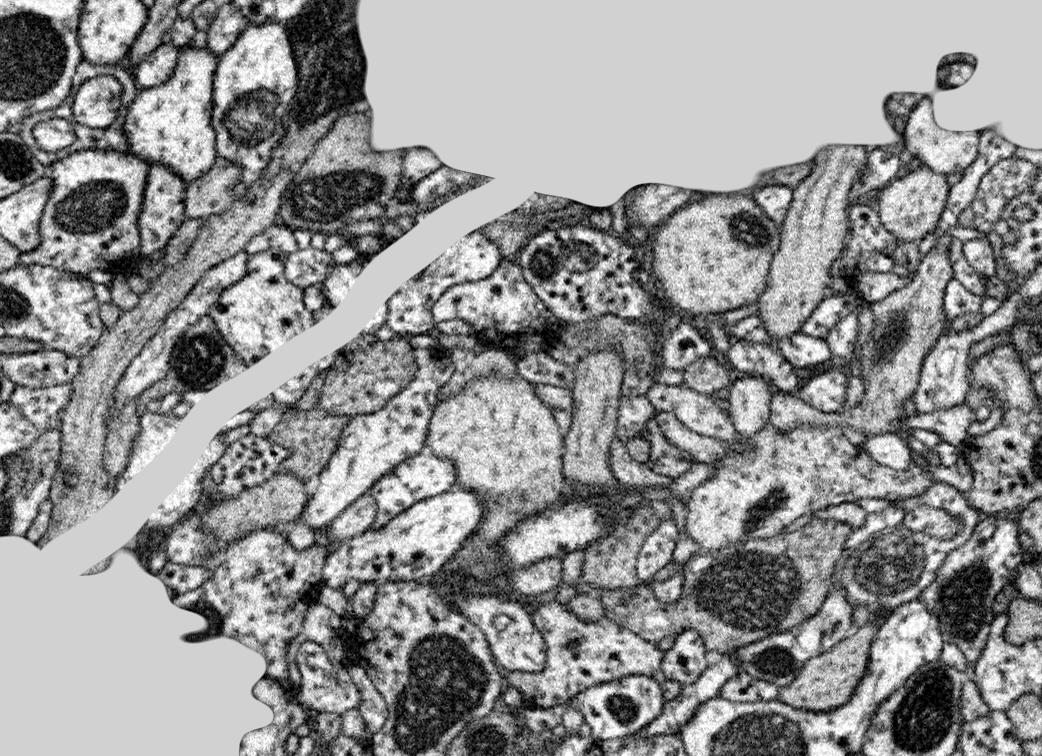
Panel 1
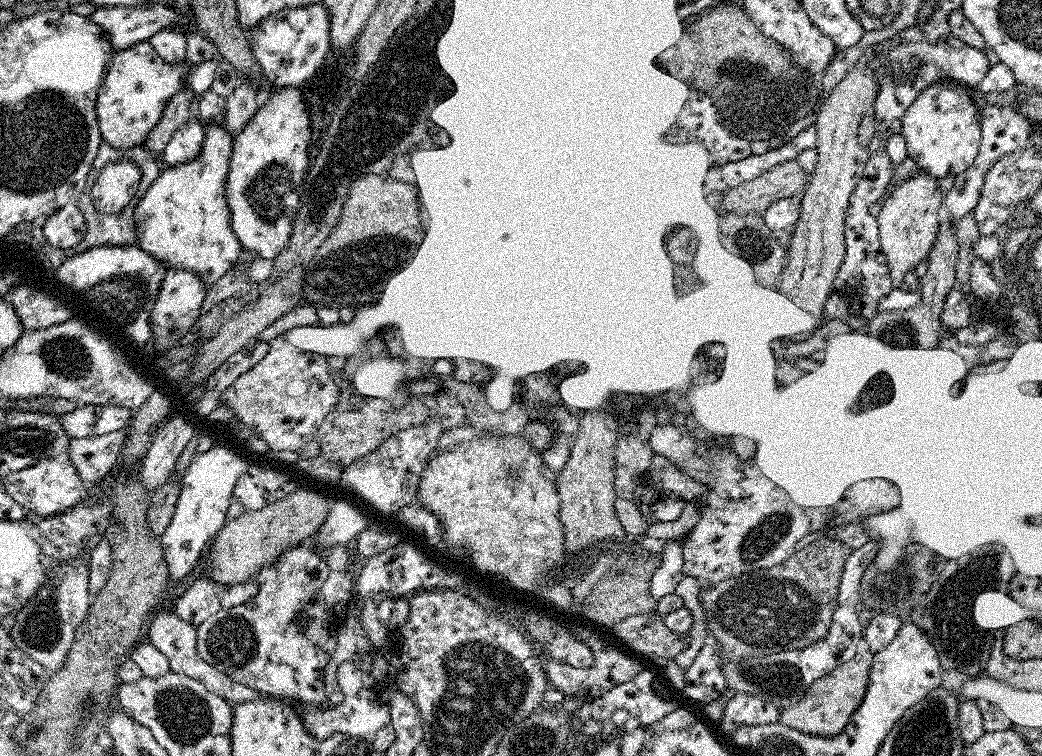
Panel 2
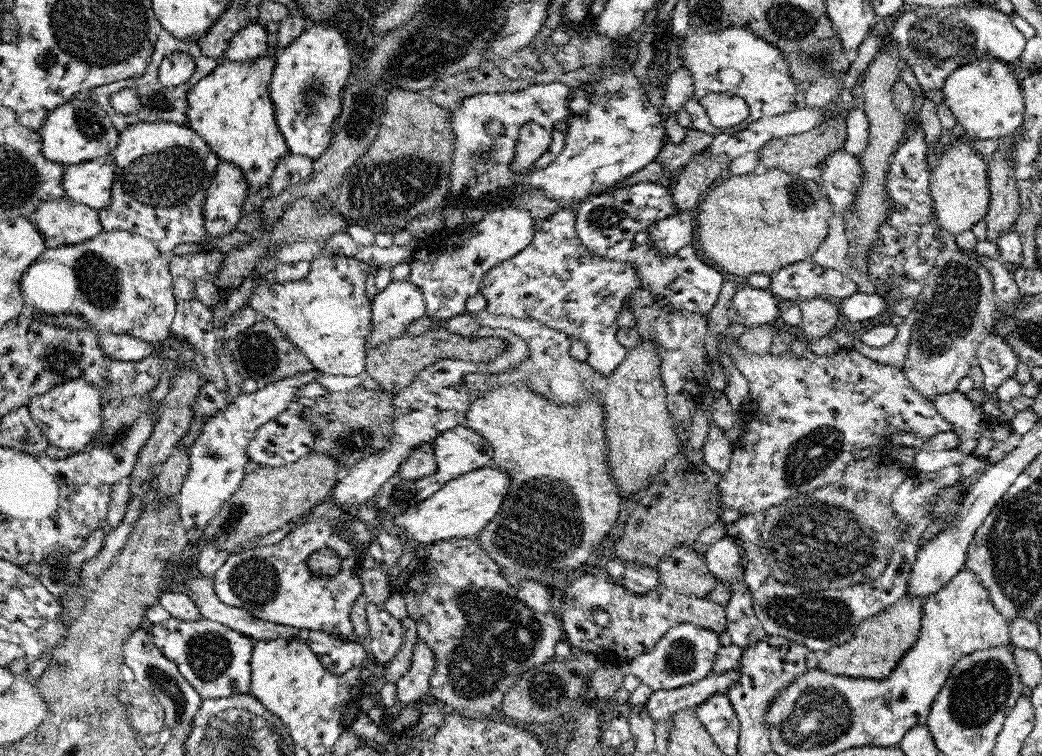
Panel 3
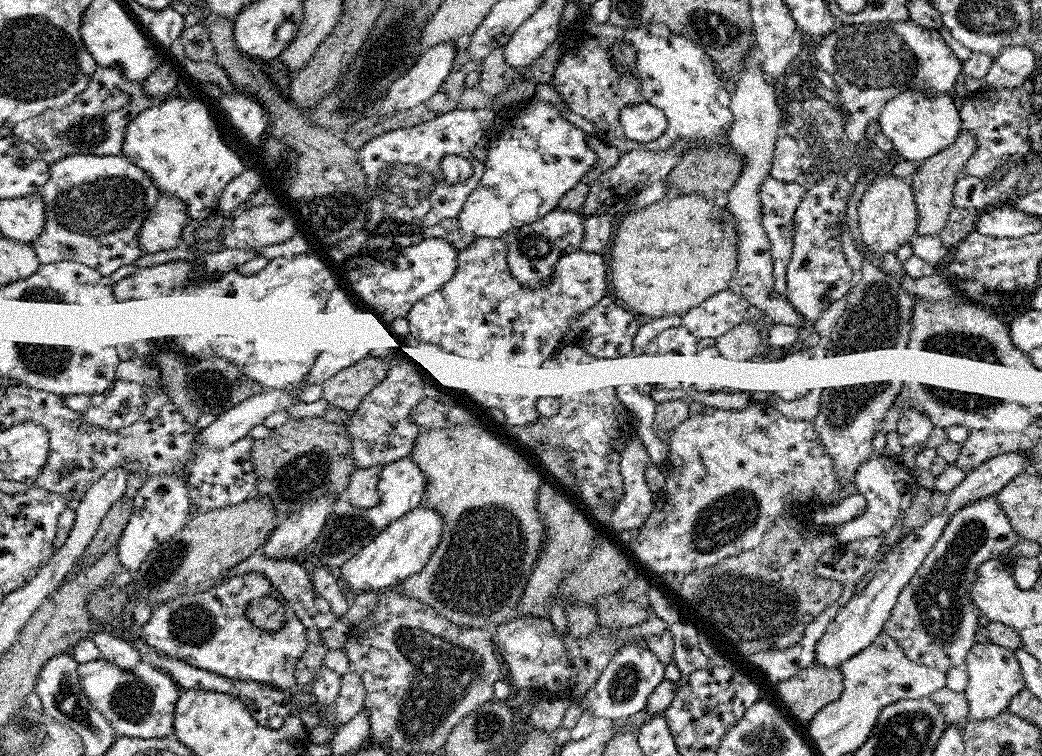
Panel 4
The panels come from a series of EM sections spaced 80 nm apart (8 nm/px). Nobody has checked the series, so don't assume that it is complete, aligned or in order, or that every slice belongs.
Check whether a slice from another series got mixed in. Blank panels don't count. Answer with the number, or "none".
none

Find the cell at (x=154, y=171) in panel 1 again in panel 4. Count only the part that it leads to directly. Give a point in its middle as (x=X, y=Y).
(x=163, y=232)

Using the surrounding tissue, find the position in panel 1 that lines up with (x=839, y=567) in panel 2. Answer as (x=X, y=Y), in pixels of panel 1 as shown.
(x=835, y=549)

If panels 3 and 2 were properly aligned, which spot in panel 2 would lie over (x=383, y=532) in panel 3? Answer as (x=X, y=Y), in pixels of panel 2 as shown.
(x=357, y=589)

